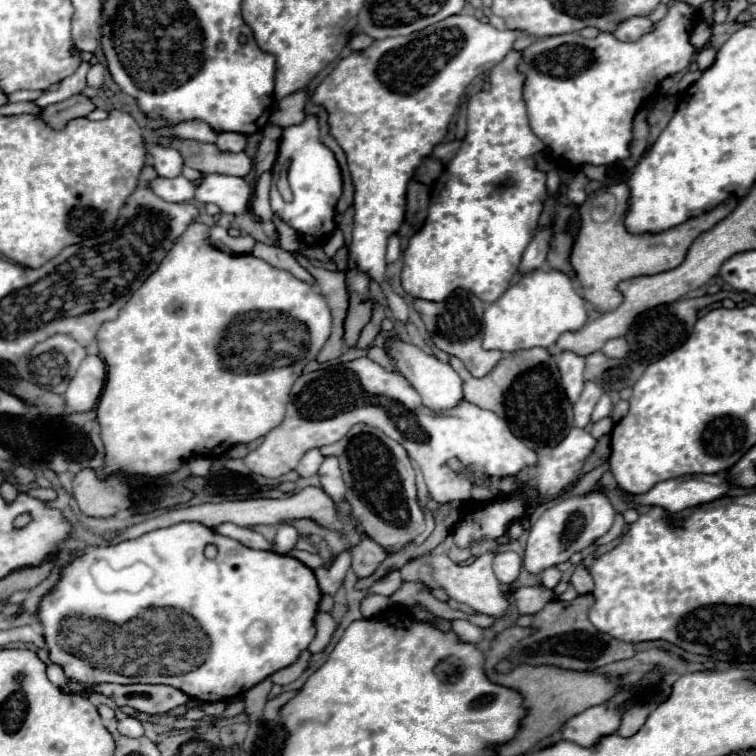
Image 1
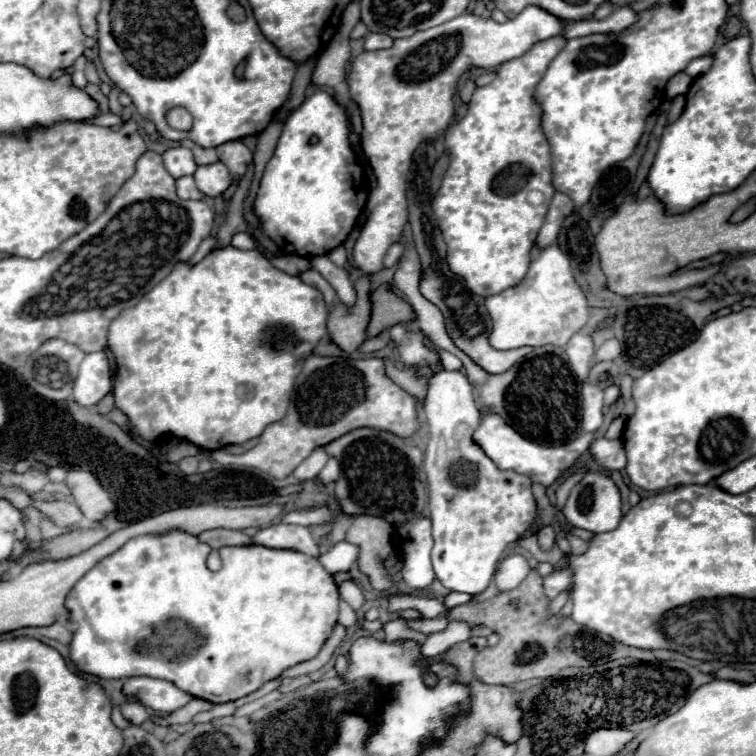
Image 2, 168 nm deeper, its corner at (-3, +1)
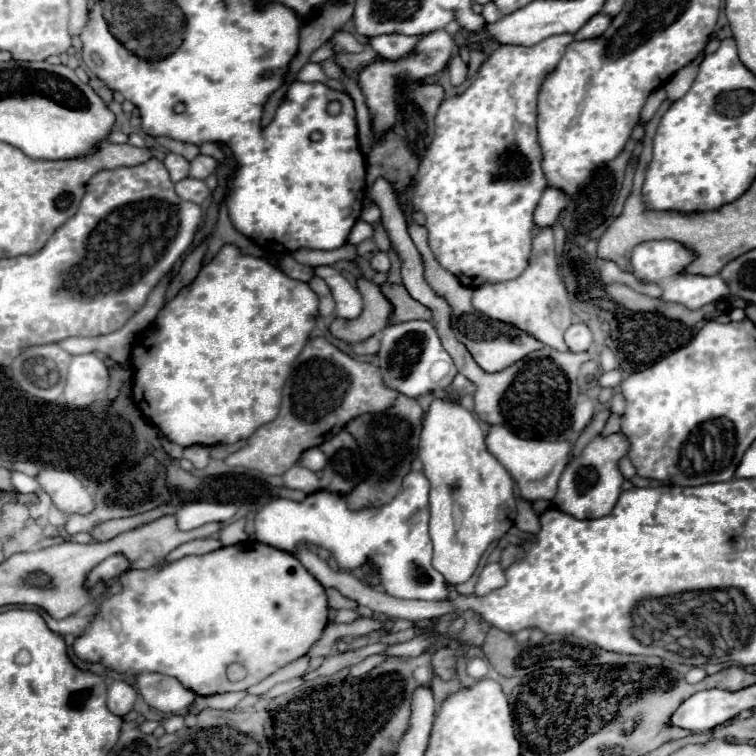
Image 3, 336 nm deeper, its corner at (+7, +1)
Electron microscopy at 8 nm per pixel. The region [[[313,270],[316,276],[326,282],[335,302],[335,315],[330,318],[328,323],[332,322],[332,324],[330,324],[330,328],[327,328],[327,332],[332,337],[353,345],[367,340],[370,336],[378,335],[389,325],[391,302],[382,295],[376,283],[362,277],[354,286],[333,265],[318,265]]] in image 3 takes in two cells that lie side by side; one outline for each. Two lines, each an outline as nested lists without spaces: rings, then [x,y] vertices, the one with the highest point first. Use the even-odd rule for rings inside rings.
[[[318,265],[314,274],[330,288],[335,302],[335,317],[354,319],[362,313],[363,300],[357,287],[352,285],[333,265]]]
[[[364,277],[357,280],[357,290],[363,300],[362,313],[354,319],[330,318],[327,332],[350,345],[378,335],[389,325],[391,302],[382,295],[376,283]]]

